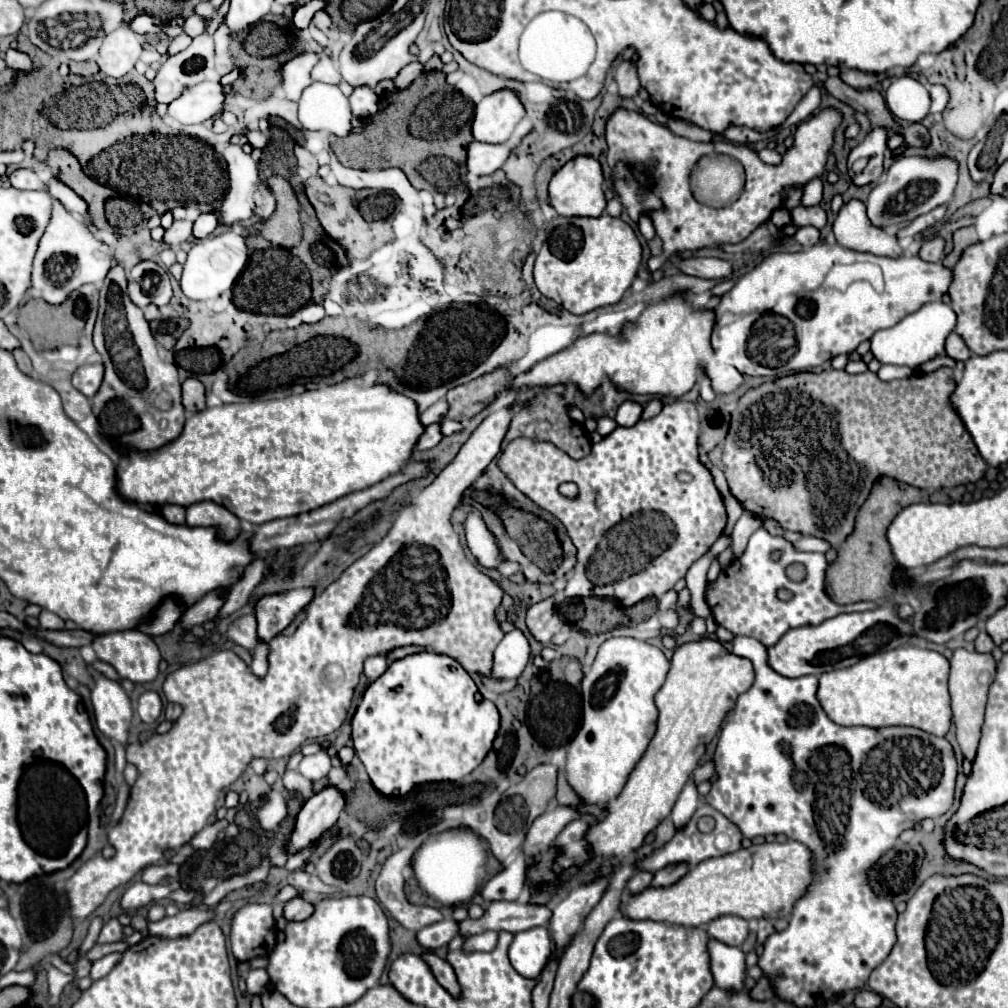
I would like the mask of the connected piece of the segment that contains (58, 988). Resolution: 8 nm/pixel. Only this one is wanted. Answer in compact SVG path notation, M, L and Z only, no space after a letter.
M47 960L41 962L41 966L47 970L47 976L49 976L49 994L51 994L51 1004L55 1004L59 1000L59 994L63 992L63 988L71 982L75 982L75 978L71 974L63 974L59 972L57 968L53 968Z

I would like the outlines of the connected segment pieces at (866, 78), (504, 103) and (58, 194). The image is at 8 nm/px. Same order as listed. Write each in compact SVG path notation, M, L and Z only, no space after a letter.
M841 70L841 72L839 72L839 78L841 78L845 84L849 84L851 88L861 88L861 90L871 88L871 86L875 86L877 82L883 80L881 74L865 74L865 72L859 72L859 70Z
M497 90L487 94L475 108L473 136L479 142L503 144L513 134L519 120L525 116L525 108L513 90Z
M51 176L51 178L47 180L47 192L49 192L55 200L59 200L69 212L81 216L81 218L87 222L87 204L85 204L85 200L83 200L81 196L77 196L67 184L61 184L61 180L57 180L55 176Z

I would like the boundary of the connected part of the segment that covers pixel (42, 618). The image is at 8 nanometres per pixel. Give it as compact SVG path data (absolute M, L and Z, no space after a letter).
M41 610L41 614L39 614L39 626L47 628L47 630L63 630L65 622L57 614L53 614L49 610Z

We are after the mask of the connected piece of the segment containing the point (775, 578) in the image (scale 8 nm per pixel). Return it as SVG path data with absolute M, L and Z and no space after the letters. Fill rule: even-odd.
M759 528L751 534L745 552L735 558L727 568L721 568L719 576L715 582L709 582L705 588L705 602L711 608L711 614L715 618L715 622L723 628L727 628L729 632L733 632L735 636L753 636L755 640L761 640L761 644L765 644L767 648L773 646L787 630L791 628L799 628L799 626L811 626L811 624L821 624L833 616L839 616L841 612L865 612L865 610L873 610L877 608L875 602L857 602L857 604L847 604L847 606L839 606L835 604L827 592L825 592L825 568L827 568L827 560L825 554L821 552L799 552L793 548L793 544L785 538L779 536L771 536L765 528ZM773 550L781 550L781 558L775 562L771 560L771 552ZM793 562L801 562L807 568L807 578L803 582L791 582L785 574L785 568ZM777 590L789 590L793 592L793 598L789 602L783 602L777 598Z

